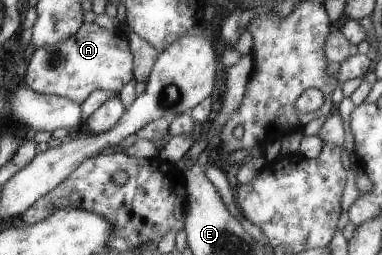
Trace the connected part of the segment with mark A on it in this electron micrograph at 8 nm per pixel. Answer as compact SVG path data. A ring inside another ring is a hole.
M82 22L65 40L37 47L32 52L21 84L36 93L54 94L79 104L94 90L116 94L132 78L132 55L127 39L114 29L107 30L95 23Z

